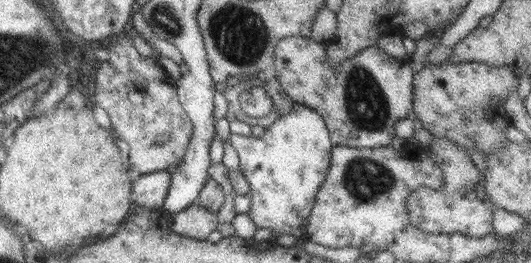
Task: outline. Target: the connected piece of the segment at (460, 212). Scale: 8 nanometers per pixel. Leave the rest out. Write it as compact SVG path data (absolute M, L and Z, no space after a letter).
M432 136L429 150L432 161L443 171L443 186L432 191L416 189L409 193L405 206L412 227L424 233L460 233L468 237L484 237L493 232L493 203L485 190L484 175L473 164L469 154L461 145L445 137Z

